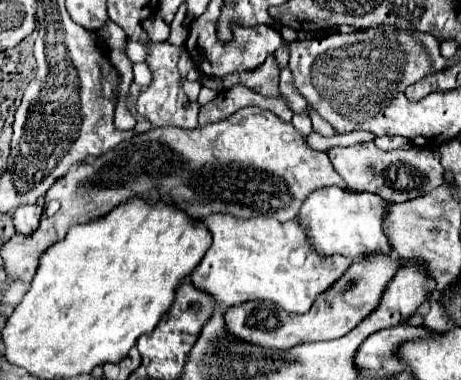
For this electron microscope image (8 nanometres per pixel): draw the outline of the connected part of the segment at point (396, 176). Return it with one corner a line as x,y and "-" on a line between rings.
372,141
356,143
350,147
332,147
328,149
328,157
336,169
336,173
346,181
346,189
350,191
370,191
378,193
392,203
402,203
420,195
426,195
430,189
442,183
442,163
440,153
434,149
412,147
410,151
382,151

